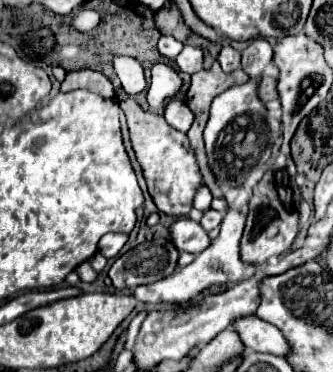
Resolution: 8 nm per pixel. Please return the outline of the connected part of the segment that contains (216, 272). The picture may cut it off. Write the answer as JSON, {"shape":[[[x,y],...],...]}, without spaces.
{"shape":[[[228,209],[226,217],[222,221],[218,239],[206,251],[202,251],[190,265],[186,265],[184,269],[172,273],[170,277],[164,277],[158,283],[152,283],[152,285],[140,285],[140,287],[136,287],[134,295],[140,301],[144,301],[144,303],[160,303],[160,301],[188,303],[198,293],[207,290],[210,285],[238,283],[243,278],[251,278],[254,275],[254,269],[246,267],[240,261],[240,255],[238,255],[238,243],[240,243],[242,229],[244,229],[244,217],[238,211]]]}

